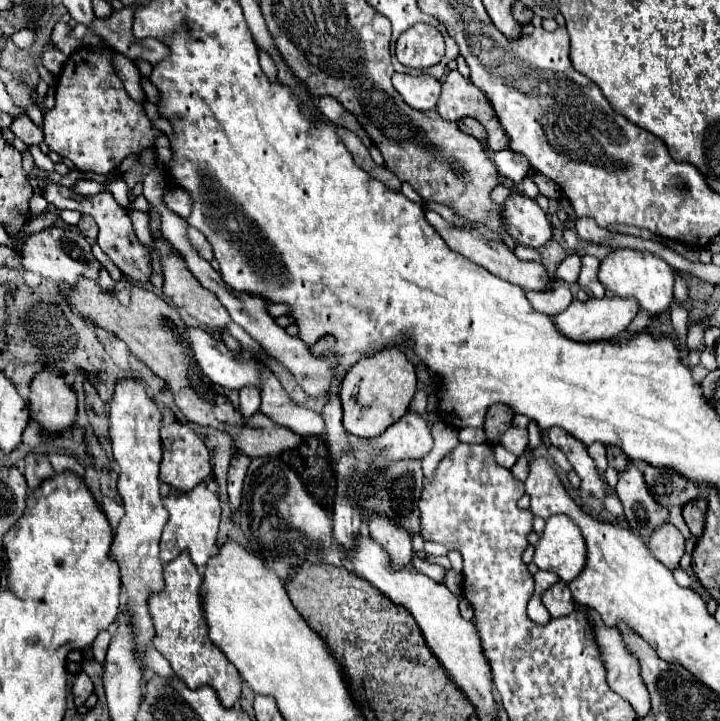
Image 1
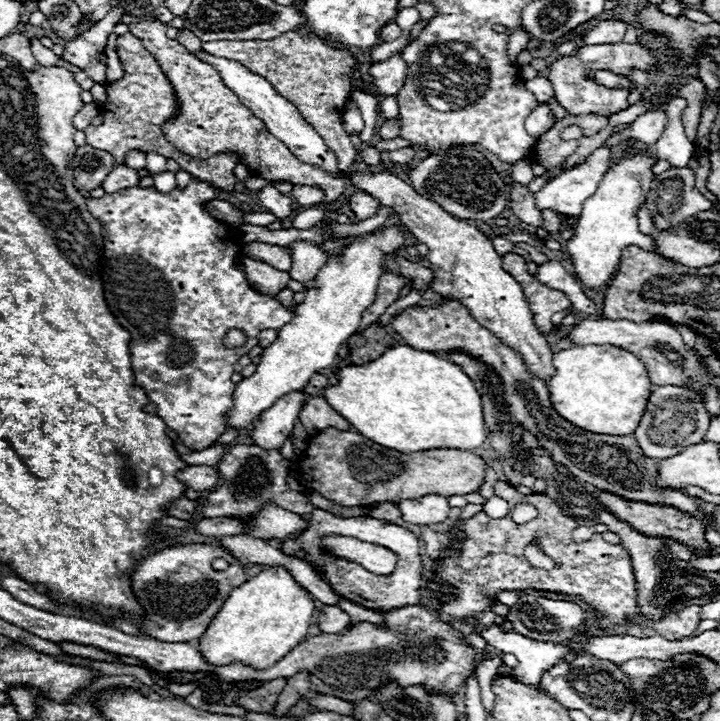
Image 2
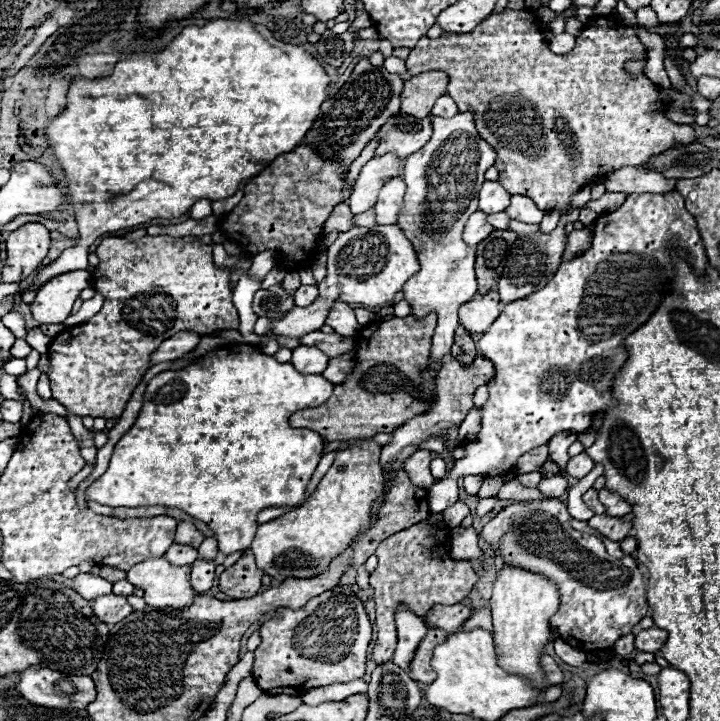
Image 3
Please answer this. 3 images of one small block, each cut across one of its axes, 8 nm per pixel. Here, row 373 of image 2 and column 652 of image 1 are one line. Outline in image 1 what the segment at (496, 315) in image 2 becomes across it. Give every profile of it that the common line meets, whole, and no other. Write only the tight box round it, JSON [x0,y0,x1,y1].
[648,522,686,570]

